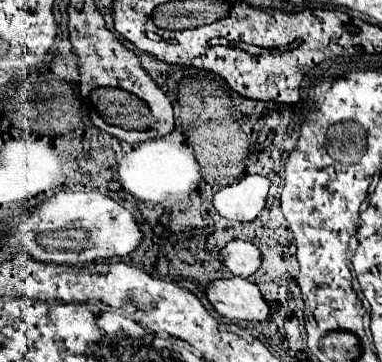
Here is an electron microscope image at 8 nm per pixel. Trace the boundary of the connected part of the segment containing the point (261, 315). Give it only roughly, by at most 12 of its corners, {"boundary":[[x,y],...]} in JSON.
{"boundary":[[217,279],[205,289],[219,315],[267,321],[269,305],[255,283]]}

